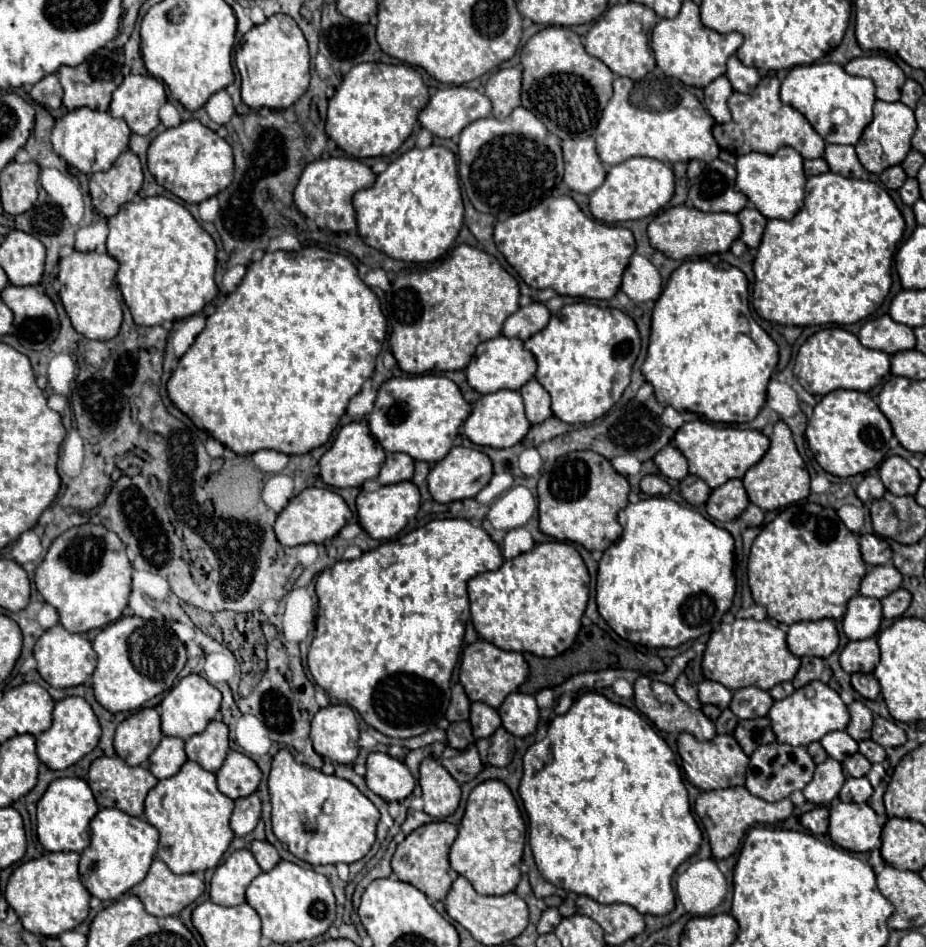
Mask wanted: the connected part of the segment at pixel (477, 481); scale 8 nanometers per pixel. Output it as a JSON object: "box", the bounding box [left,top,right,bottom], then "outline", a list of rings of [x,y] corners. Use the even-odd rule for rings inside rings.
{"box":[427,447,493,503],"outline":[[[453,447],[445,459],[441,459],[429,473],[427,483],[429,491],[435,501],[439,503],[451,503],[451,501],[463,501],[469,497],[475,497],[491,479],[493,475],[493,463],[491,459],[479,451],[469,447]]]}

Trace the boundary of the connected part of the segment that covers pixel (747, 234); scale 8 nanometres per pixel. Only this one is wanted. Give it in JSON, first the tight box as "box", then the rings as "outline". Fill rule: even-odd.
{"box":[737,205,767,249],"outline":[[[747,205],[741,213],[737,213],[741,225],[743,225],[743,233],[741,233],[741,241],[751,247],[751,249],[757,249],[761,245],[761,239],[763,239],[763,231],[765,231],[765,225],[767,225],[767,219],[753,207],[753,205]]]}

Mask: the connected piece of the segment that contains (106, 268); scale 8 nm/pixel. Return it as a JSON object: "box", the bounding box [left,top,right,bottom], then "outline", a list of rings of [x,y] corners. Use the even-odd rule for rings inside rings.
{"box":[59,251,121,339],"outline":[[[73,251],[59,261],[59,297],[73,327],[87,339],[113,339],[121,327],[121,303],[117,301],[115,273],[119,263],[109,253]]]}

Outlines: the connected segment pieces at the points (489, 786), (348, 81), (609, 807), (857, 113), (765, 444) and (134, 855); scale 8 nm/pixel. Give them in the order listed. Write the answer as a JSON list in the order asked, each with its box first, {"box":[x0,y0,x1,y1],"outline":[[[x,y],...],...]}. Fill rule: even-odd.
[{"box":[449,779,525,895],"outline":[[[497,779],[483,781],[471,791],[467,799],[465,815],[459,825],[459,835],[449,853],[451,867],[459,875],[469,879],[473,889],[481,895],[511,893],[521,879],[519,863],[525,847],[525,831],[525,821],[509,787]]]},{"box":[327,63,429,157],"outline":[[[359,63],[329,99],[327,135],[349,155],[383,157],[397,151],[411,135],[421,109],[429,103],[429,91],[419,71],[409,65]]]},{"box":[519,691,703,915],"outline":[[[587,691],[573,703],[573,707],[565,715],[559,715],[551,721],[551,725],[547,729],[547,737],[543,741],[537,741],[527,749],[527,753],[523,757],[523,779],[519,785],[519,795],[521,795],[525,811],[529,815],[529,843],[533,849],[537,869],[549,883],[553,883],[555,887],[561,887],[565,891],[587,895],[587,897],[595,899],[597,903],[605,903],[605,905],[627,903],[627,905],[635,907],[641,915],[645,915],[645,913],[667,915],[675,909],[675,895],[671,889],[673,873],[685,859],[689,859],[691,855],[695,855],[699,851],[703,835],[701,835],[701,829],[699,829],[695,817],[691,815],[687,789],[683,785],[679,765],[675,763],[675,755],[669,749],[669,745],[655,733],[655,729],[651,727],[651,723],[645,717],[637,715],[635,711],[631,711],[623,705],[609,701],[607,697],[603,697],[595,691]]]},{"box":[781,63,877,145],"outline":[[[813,63],[799,65],[789,71],[781,83],[781,101],[805,115],[825,143],[855,145],[873,119],[873,105],[877,97],[871,79],[853,77],[837,63]]]},{"box":[673,419,769,489],"outline":[[[701,419],[685,423],[681,429],[677,429],[673,443],[687,457],[689,473],[699,475],[711,489],[727,483],[729,479],[743,479],[747,469],[757,465],[769,449],[769,439],[761,431],[721,427]]]},{"box":[81,807,159,901],"outline":[[[115,807],[101,809],[91,821],[91,847],[81,853],[81,883],[101,901],[119,899],[125,891],[145,879],[157,851],[157,841],[159,831],[145,819],[131,817]]]}]

